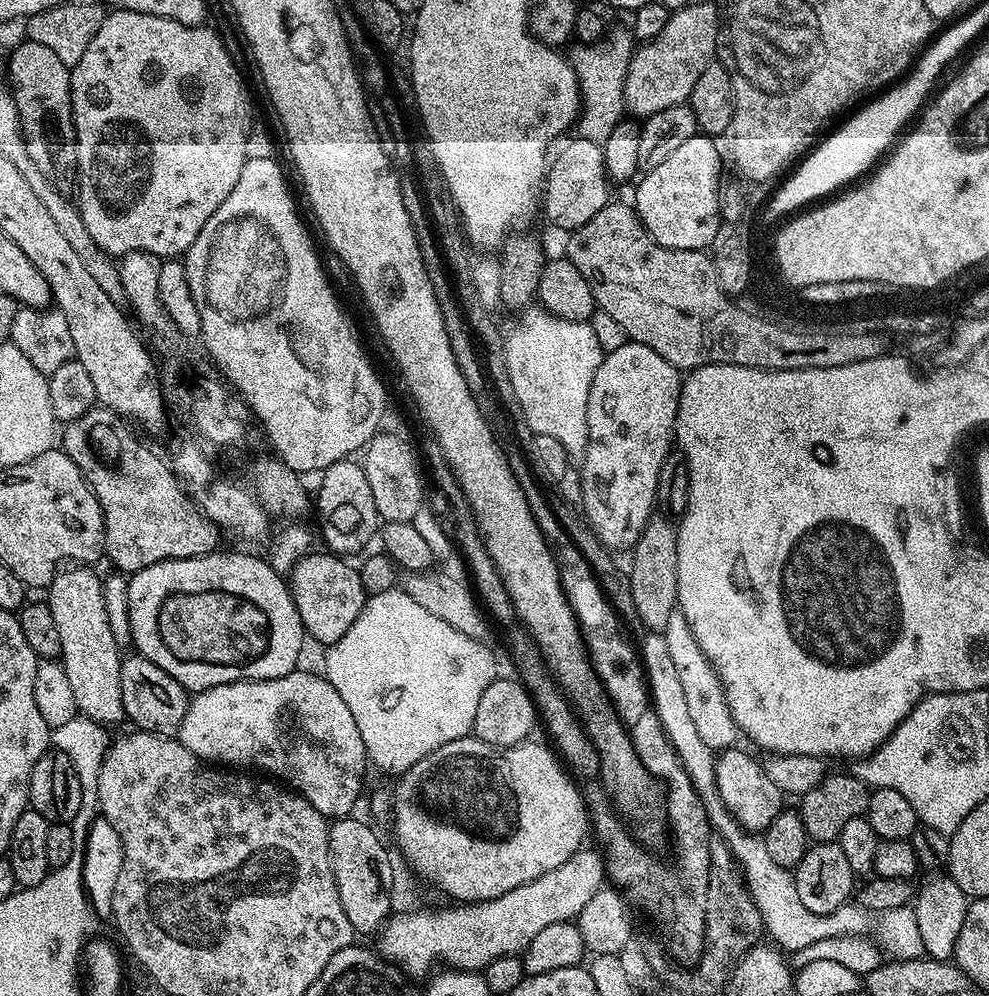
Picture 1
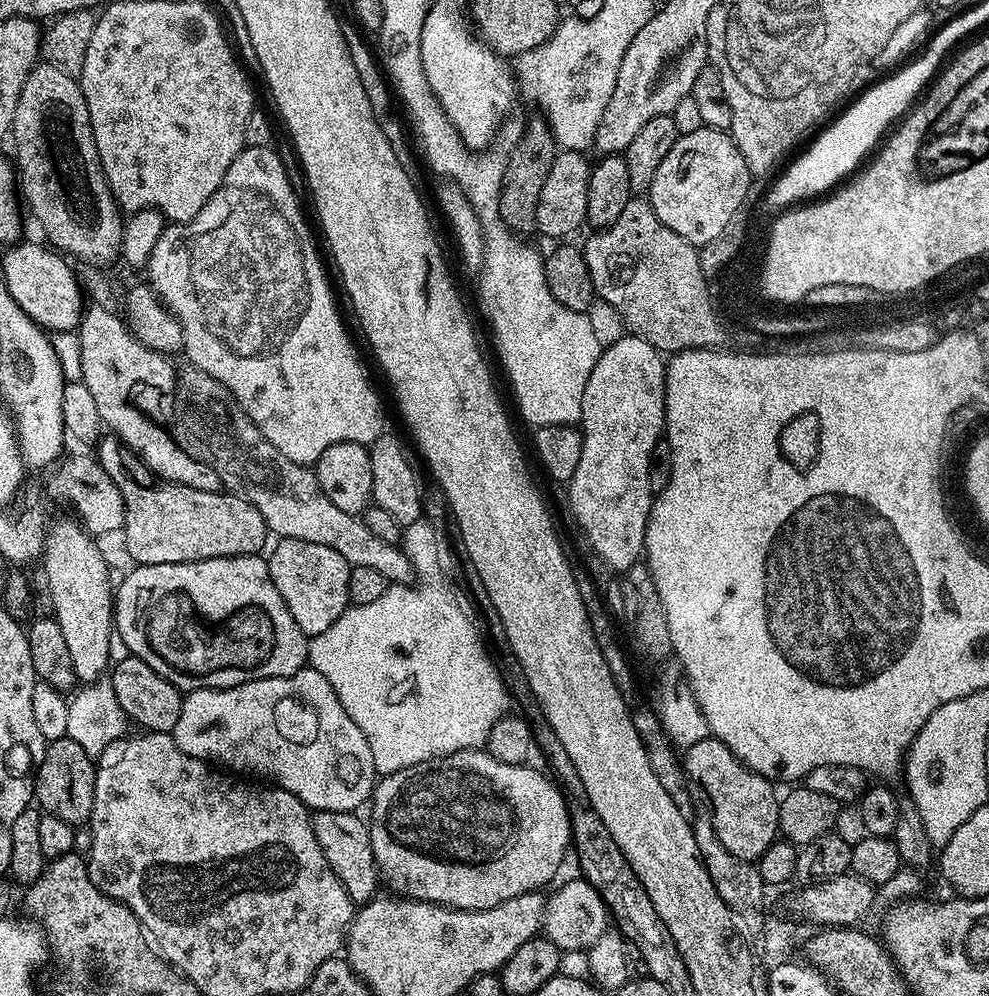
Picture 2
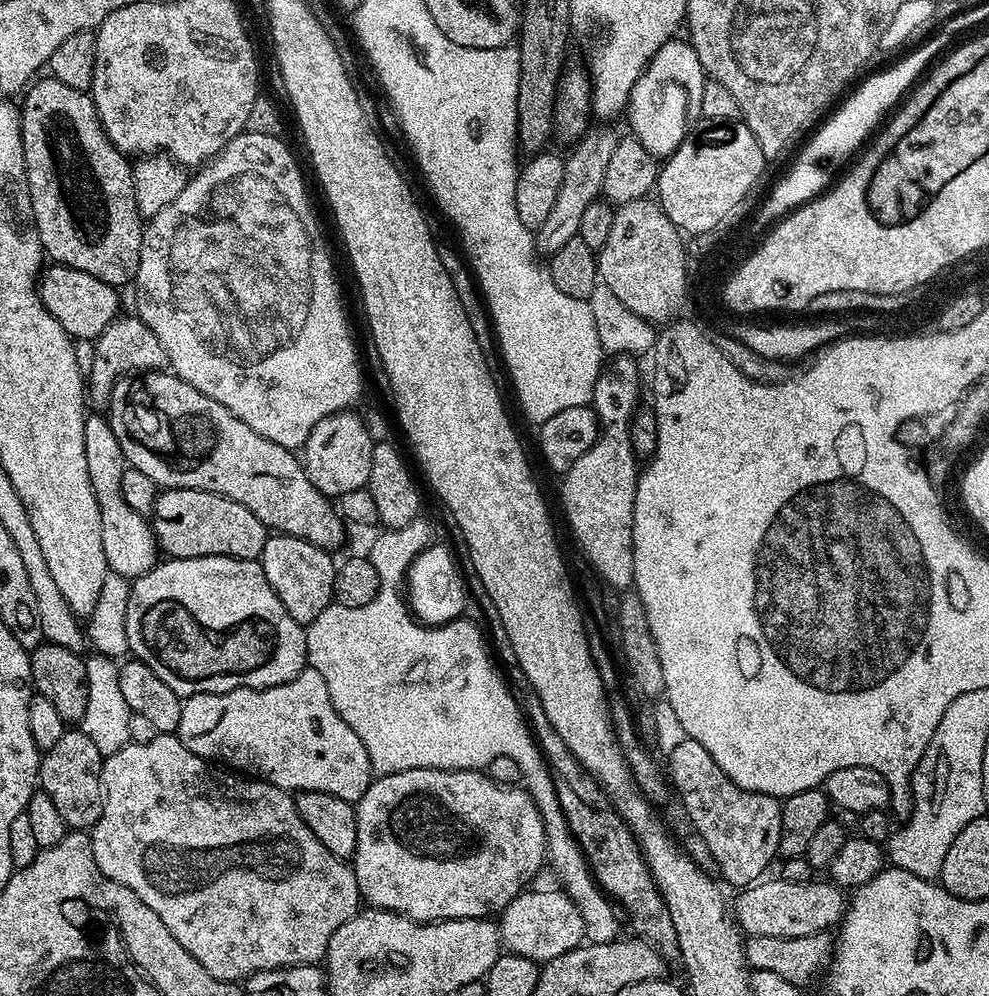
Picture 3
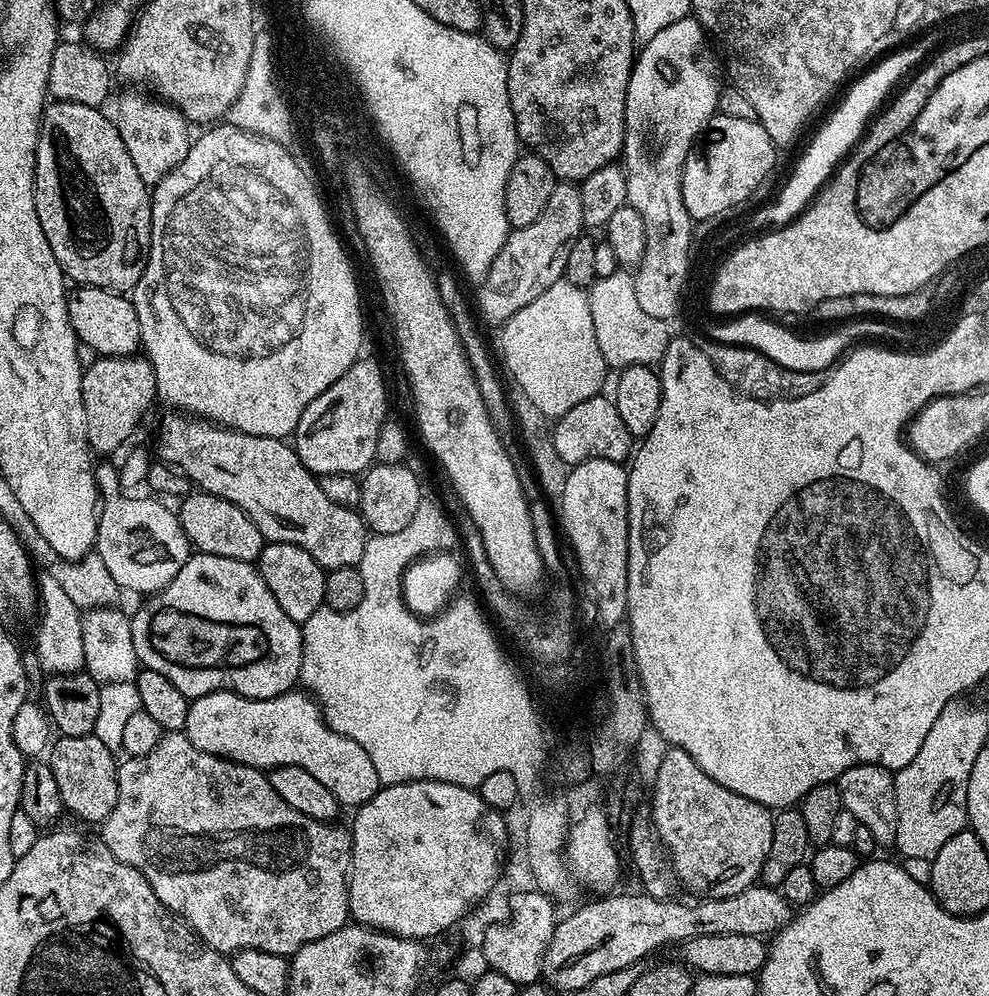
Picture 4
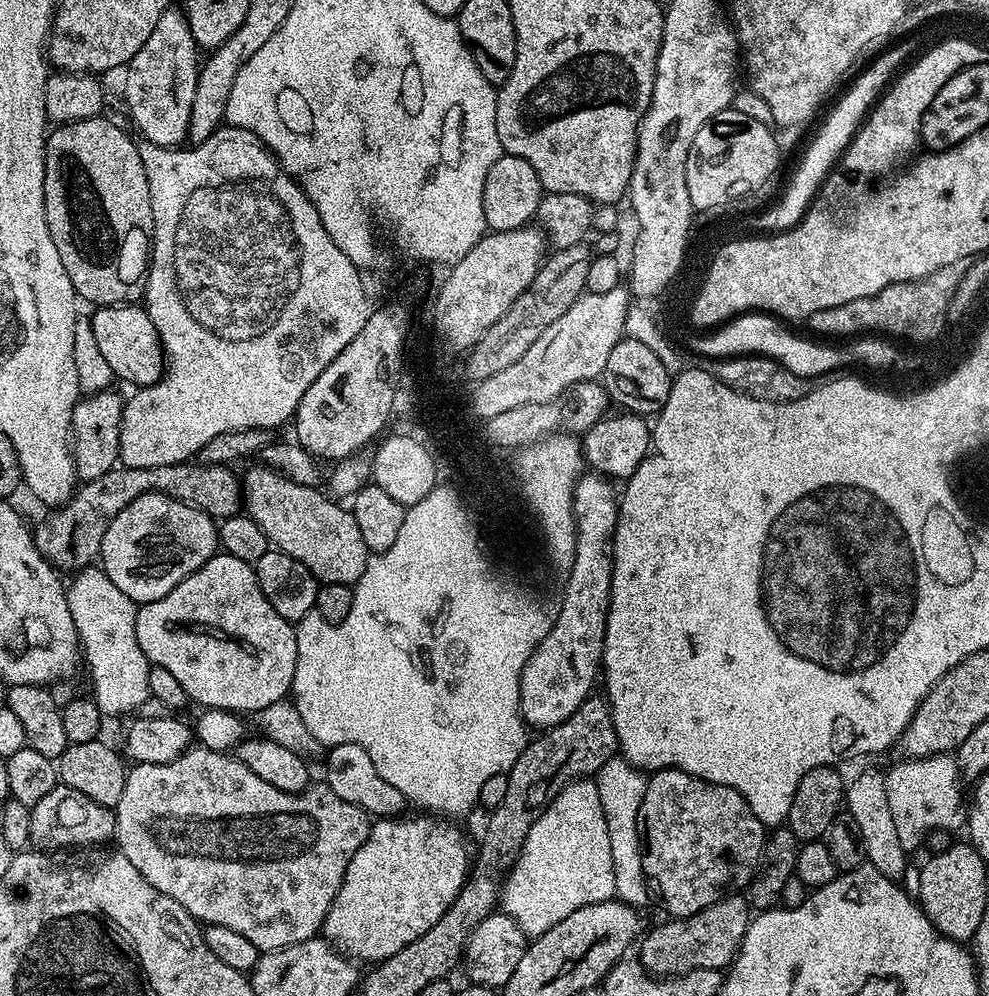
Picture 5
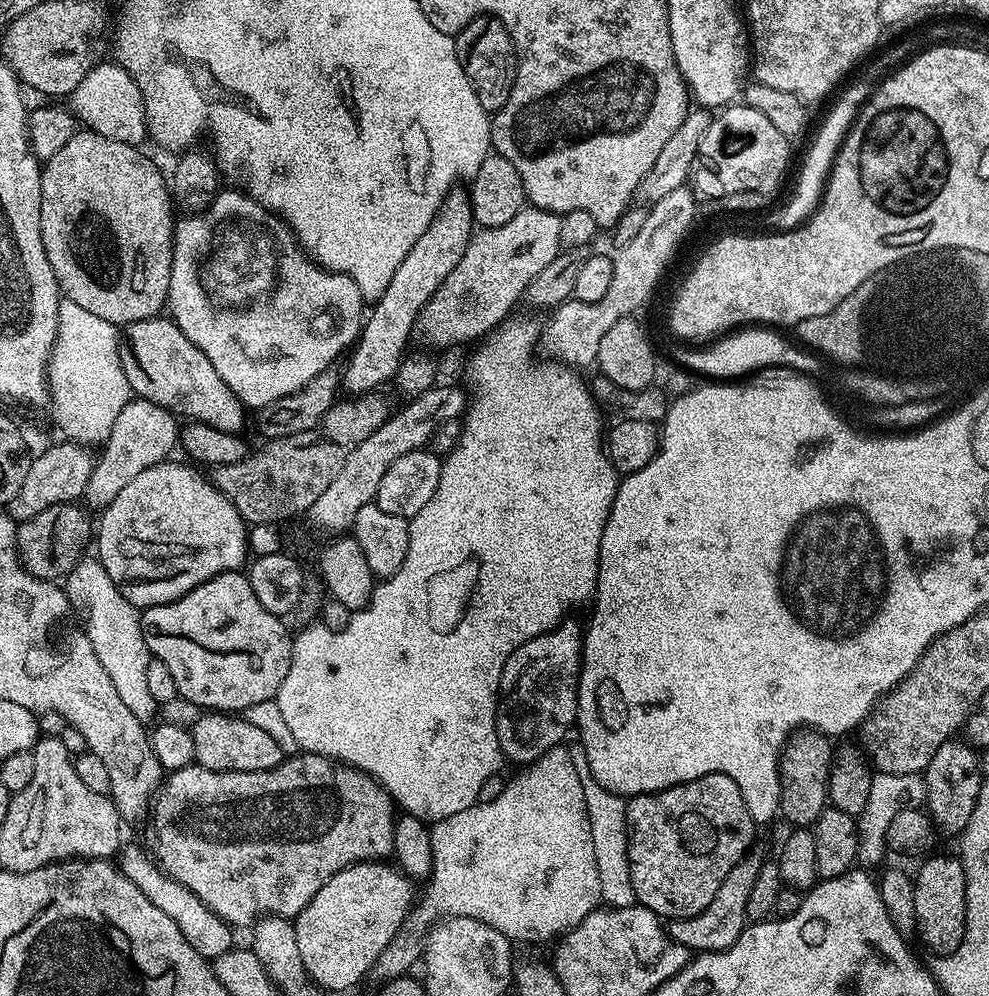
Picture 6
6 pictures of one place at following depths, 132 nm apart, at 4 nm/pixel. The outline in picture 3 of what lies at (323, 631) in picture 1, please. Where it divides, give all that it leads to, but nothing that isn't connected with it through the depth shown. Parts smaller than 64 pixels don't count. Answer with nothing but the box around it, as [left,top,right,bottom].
[259,534,337,626]

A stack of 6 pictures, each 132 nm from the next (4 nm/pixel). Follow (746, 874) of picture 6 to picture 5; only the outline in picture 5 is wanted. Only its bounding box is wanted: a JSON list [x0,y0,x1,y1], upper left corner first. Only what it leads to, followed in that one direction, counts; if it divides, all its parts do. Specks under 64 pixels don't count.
[638,894,750,978]

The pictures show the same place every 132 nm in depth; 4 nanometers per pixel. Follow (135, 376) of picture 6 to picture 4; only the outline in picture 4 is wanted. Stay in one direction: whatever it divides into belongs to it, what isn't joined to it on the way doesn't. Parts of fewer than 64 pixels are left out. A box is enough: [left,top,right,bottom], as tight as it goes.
[68,286,141,357]

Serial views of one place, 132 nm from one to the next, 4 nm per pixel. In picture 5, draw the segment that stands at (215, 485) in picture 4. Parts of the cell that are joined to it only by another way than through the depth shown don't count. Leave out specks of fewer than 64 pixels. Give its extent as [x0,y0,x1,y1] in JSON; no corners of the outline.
[242,467,370,586]

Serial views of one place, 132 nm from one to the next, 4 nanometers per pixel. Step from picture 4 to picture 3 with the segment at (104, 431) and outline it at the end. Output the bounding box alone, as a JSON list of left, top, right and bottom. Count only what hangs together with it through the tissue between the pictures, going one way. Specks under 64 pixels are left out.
[86,314,168,406]

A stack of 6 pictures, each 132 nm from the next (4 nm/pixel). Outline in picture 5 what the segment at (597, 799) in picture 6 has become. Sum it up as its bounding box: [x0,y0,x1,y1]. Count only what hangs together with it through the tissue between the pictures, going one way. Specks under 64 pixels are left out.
[594,756,650,909]

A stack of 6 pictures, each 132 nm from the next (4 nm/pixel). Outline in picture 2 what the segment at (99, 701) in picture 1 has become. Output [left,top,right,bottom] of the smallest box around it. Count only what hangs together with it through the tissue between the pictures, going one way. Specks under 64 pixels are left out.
[42,519,114,681]

